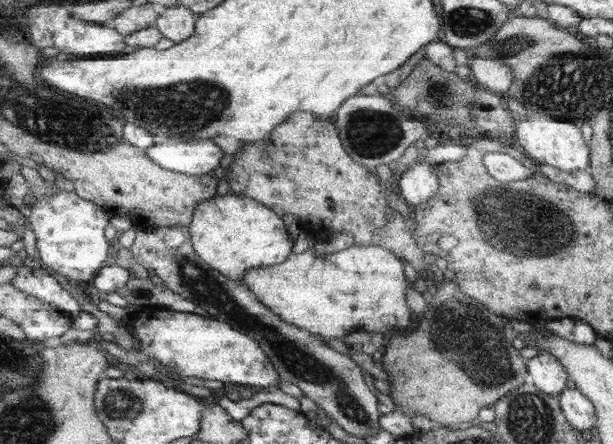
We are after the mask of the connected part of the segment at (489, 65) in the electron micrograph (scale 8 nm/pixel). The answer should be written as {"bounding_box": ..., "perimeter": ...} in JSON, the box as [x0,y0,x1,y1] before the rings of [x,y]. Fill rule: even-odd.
{"bounding_box":[468,57,514,92],"perimeter":[[[484,57],[472,58],[468,64],[471,78],[481,87],[493,92],[508,91],[514,81],[514,70],[508,67],[498,57],[486,59]]]}

